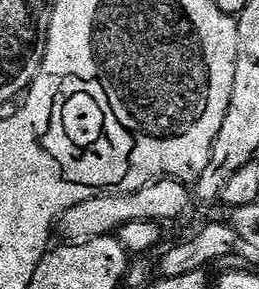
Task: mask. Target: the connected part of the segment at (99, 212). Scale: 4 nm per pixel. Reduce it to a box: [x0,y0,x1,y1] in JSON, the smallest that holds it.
[60,177,192,245]

